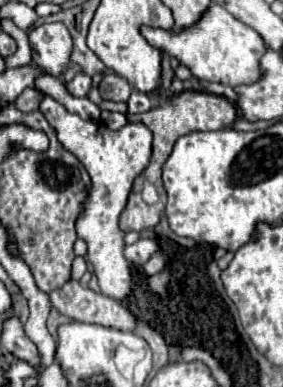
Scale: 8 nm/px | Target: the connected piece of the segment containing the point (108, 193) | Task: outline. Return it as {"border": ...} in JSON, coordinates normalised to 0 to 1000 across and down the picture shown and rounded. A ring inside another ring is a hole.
{"border":[[[177,248],[155,253],[141,284],[177,315],[177,326],[198,336],[219,377],[247,388],[297,424],[297,434],[325,460],[325,486],[297,527],[297,548],[269,574],[269,599],[290,620],[311,625],[311,672],[332,687],[353,755],[403,775],[438,775],[466,749],[466,713],[452,672],[431,656],[438,599],[417,584],[417,563],[445,532],[473,465],[530,424],[537,341],[509,320],[466,320],[466,315],[424,336],[389,336],[360,315],[318,315],[290,310],[276,295],[247,295],[219,269],[184,258]]]}

